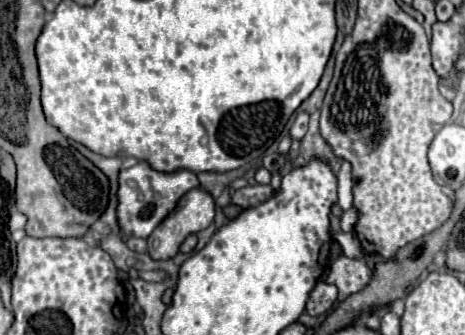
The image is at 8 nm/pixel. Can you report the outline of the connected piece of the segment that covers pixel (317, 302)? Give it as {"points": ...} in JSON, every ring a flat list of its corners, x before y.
{"points":[[317,282,317,286,313,288,313,292,309,296,307,312,311,316,321,316,333,308,335,300,337,300,337,288,327,282]]}

